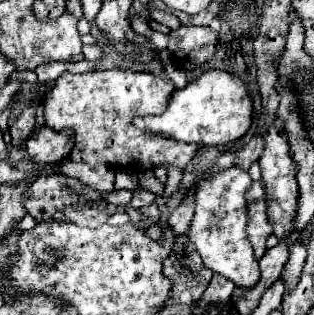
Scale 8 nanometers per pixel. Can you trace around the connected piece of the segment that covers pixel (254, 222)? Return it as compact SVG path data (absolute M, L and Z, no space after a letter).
M262 181L252 183L250 191L246 193L246 203L248 203L248 241L254 247L254 257L260 259L266 253L266 237L272 233L272 227L266 217L266 207L264 207L264 185Z

